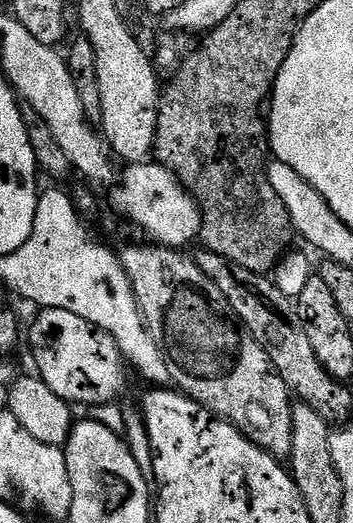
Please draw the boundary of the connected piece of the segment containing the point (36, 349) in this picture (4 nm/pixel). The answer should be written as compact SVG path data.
M44 309L38 315L31 325L31 353L44 383L75 407L118 402L127 389L129 366L115 340L73 311Z

